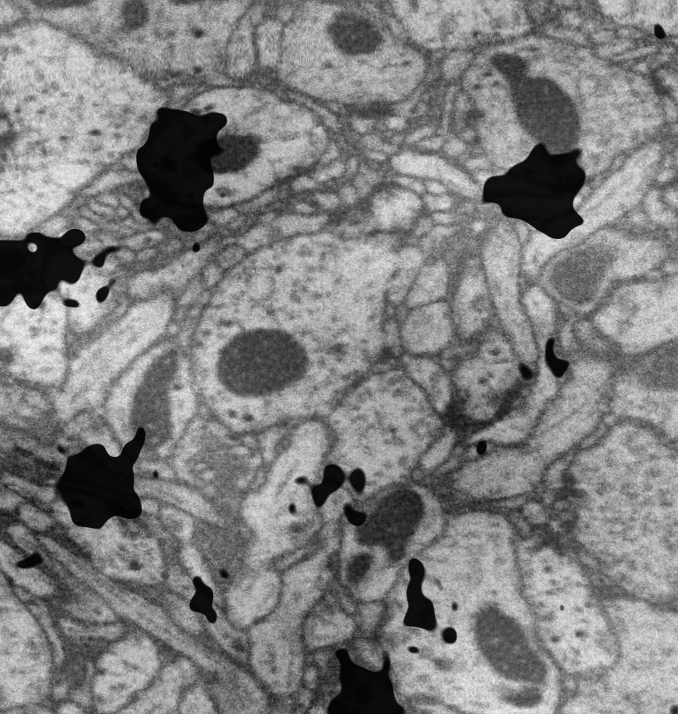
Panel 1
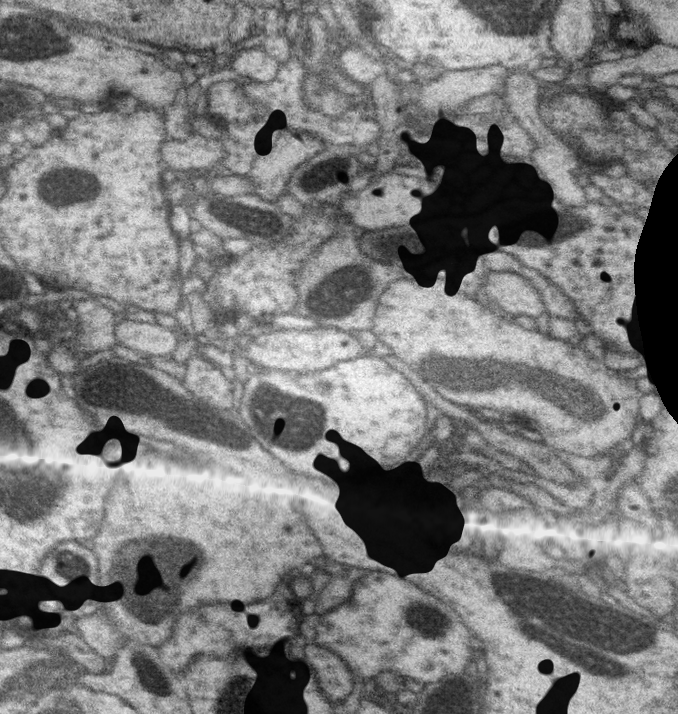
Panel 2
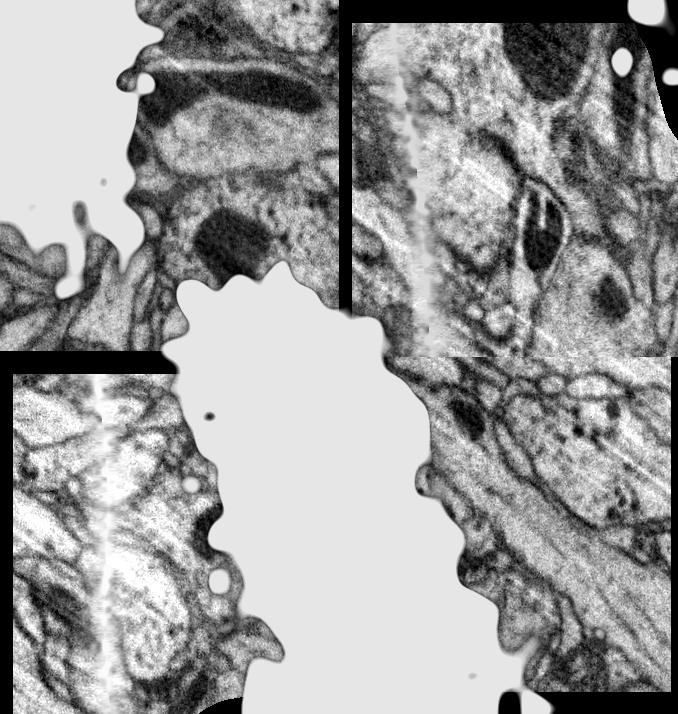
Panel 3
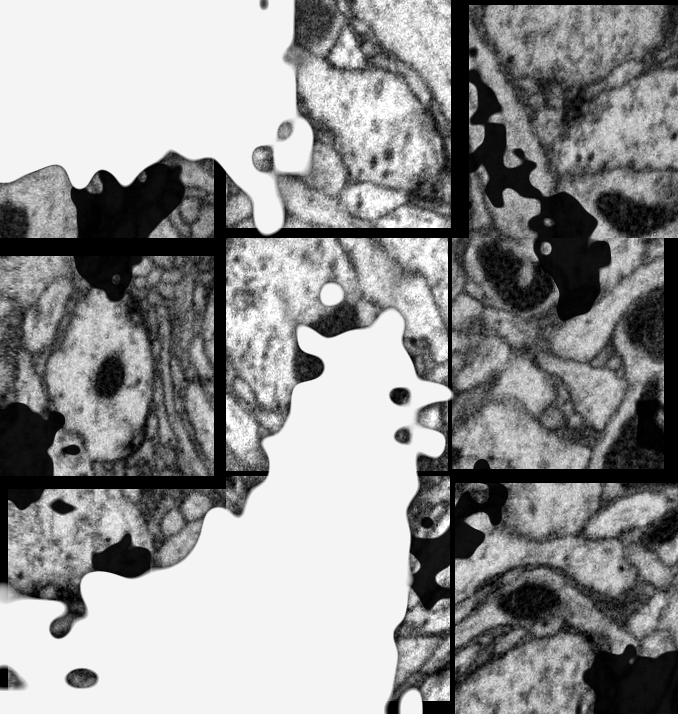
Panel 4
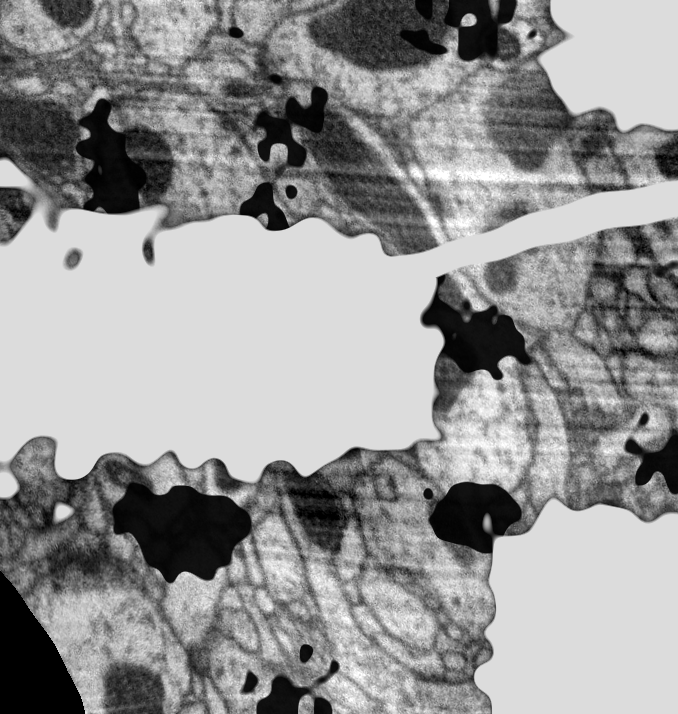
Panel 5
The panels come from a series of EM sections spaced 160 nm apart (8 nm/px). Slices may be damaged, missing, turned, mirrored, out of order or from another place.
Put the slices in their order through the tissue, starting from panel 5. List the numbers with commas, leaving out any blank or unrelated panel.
5, 2, 1, 4, 3

